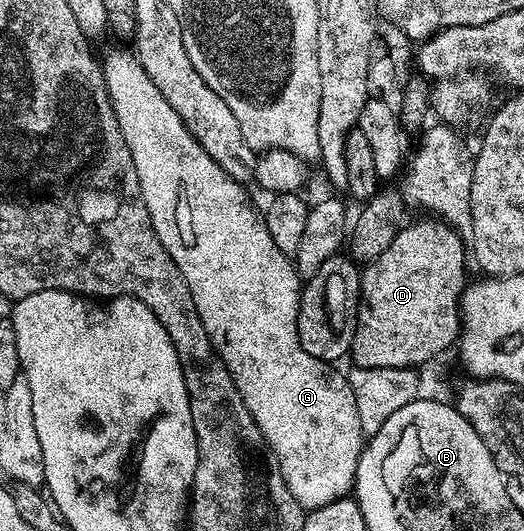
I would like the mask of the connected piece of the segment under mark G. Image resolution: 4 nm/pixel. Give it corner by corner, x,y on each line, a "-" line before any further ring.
115,49
107,58
102,58
101,68
111,106
117,115
121,135
125,139
125,147
129,147
129,155
133,159
133,167
137,171
137,183
141,187
141,195
143,202
147,205
155,237
161,239
161,247
165,247
165,251
169,251
173,263
177,263
177,267
193,295
193,307
197,307
197,315
209,335
211,345
219,352
219,357
225,363
237,391
241,391
241,399
245,399
245,407
249,407
249,415
253,415
257,427
261,427
261,435
267,440
267,448
271,456
274,457
275,464
278,465
293,499
297,499
297,503
303,506
304,510
310,511
317,507
325,507
325,503
333,503
337,499
348,496
355,488
357,463
359,456
363,454
365,444
365,438
361,431
361,419
357,415
355,389
347,382
346,372
338,373
335,370
338,368
332,362
317,359
313,355
309,355
309,351
305,351
305,347
301,347
299,342
301,278
294,260
288,254
280,251
277,248
277,243
273,243
273,235
269,235
269,227
264,214
260,210
258,213
250,205
251,197
243,190
246,189
244,182
235,181
229,175
225,175
225,171
221,171
221,167
217,167
217,163
213,163
213,159
209,159
209,151
205,151
205,147
201,147
201,143
197,143
197,139
191,134
189,127
185,127
181,115
177,115
177,111
173,111
173,107
169,107
169,99
165,99
165,95
161,95
161,91
157,91
157,83
153,83
153,79
149,79
149,75
145,75
145,67
141,67
139,58
135,56
134,52
127,50
126,53
123,49

